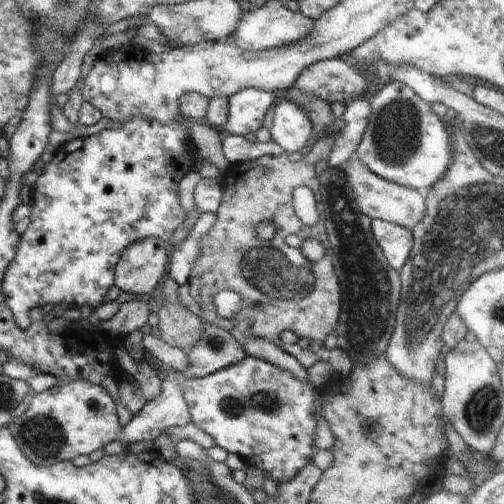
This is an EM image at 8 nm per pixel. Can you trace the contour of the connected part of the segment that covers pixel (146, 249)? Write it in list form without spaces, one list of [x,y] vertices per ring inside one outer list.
[[[144,239],[124,248],[114,268],[115,285],[134,297],[147,299],[166,270],[168,242]]]

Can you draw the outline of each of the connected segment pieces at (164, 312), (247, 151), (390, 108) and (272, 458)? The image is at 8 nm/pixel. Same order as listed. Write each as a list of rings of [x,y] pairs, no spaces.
[[[168,278],[162,290],[164,302],[160,306],[156,305],[155,308],[159,318],[160,339],[186,351],[201,337],[204,321],[180,303],[179,288],[180,285],[176,280]]]
[[[224,134],[222,148],[228,162],[232,164],[253,161],[263,155],[281,155],[286,153],[284,148],[278,146],[273,140],[268,142],[249,142],[240,135]]]
[[[394,80],[383,87],[370,104],[369,123],[354,157],[380,178],[428,192],[451,164],[450,126],[432,111],[429,102],[400,81]]]
[[[251,356],[201,379],[181,377],[180,380],[191,422],[196,428],[210,434],[220,448],[241,456],[248,466],[262,470],[264,476],[272,478],[277,484],[291,481],[312,460],[318,411],[314,403],[316,387],[310,381],[295,378],[269,362]]]

